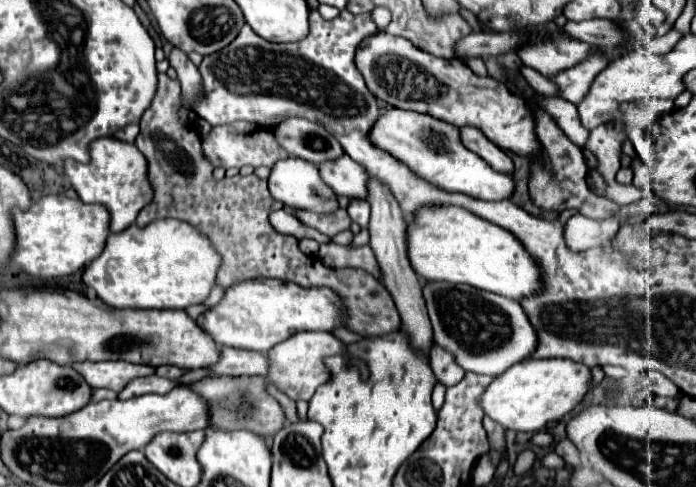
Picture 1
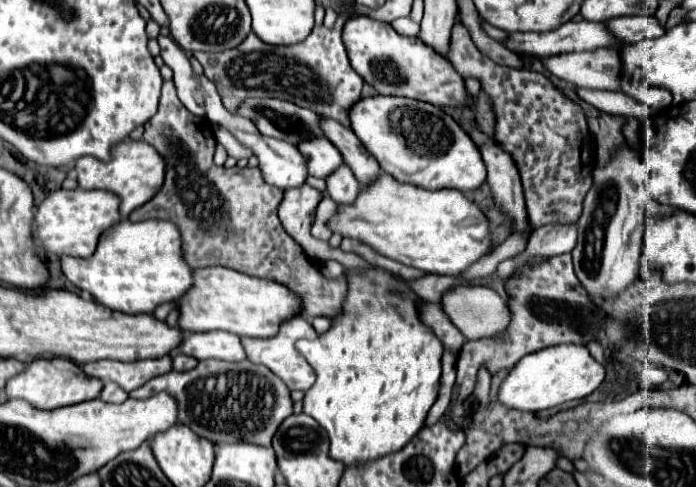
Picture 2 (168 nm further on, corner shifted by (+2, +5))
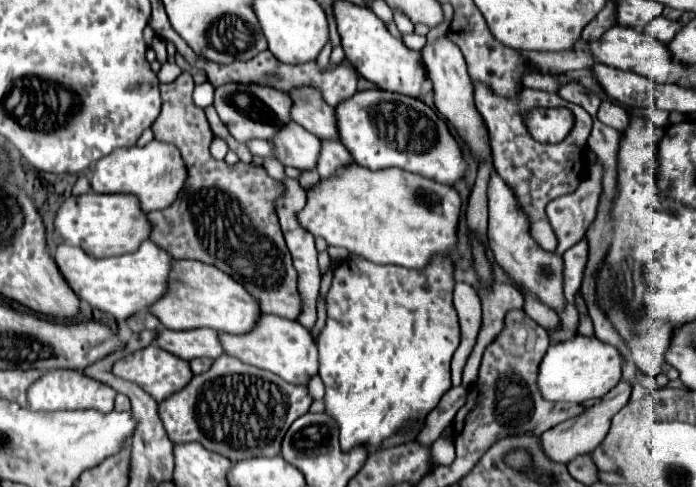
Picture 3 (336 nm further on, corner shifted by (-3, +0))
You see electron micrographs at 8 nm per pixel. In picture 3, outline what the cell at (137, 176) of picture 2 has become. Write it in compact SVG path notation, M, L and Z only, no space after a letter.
M152 140L144 148L130 146L128 150L116 150L116 154L108 154L108 158L102 158L96 164L96 170L92 172L92 190L100 194L108 192L124 192L134 194L140 198L142 210L162 210L164 206L170 206L178 192L184 186L184 178L188 178L188 172L184 170L184 160L180 158L180 150L168 142L156 142Z

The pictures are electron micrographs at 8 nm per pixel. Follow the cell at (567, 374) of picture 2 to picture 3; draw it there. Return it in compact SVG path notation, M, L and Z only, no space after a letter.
M596 336L570 338L568 342L560 342L560 346L550 346L538 372L538 386L546 400L552 402L576 402L582 404L592 398L602 398L608 394L622 378L624 356L616 346L608 346L600 342Z

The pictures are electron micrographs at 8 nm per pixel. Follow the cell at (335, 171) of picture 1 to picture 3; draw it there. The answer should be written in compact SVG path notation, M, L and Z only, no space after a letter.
M288 122L280 136L272 138L272 146L276 146L276 160L298 170L314 168L320 154L320 140L296 122Z

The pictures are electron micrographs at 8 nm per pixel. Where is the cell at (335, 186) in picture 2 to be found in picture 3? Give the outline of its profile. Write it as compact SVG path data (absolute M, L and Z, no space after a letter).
M322 142L320 150L320 162L316 162L316 170L320 178L328 178L338 166L346 166L352 162L350 152L340 142Z

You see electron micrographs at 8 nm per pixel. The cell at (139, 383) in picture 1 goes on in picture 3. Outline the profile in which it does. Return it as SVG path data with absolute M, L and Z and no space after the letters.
M222 354L208 372L194 376L184 390L160 402L158 412L174 444L200 442L204 448L238 462L256 456L278 456L284 434L296 418L308 412L310 404L308 386L292 386L272 372Z

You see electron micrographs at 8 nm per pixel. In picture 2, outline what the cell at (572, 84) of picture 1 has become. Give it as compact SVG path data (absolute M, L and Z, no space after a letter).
M575 87L575 93L595 105L597 109L611 113L611 115L625 115L625 117L637 117L637 119L645 119L651 115L651 109L647 105L643 105L641 101L635 101L633 97L627 97L627 93L619 93L619 91L601 91L601 89L583 89L583 87Z

